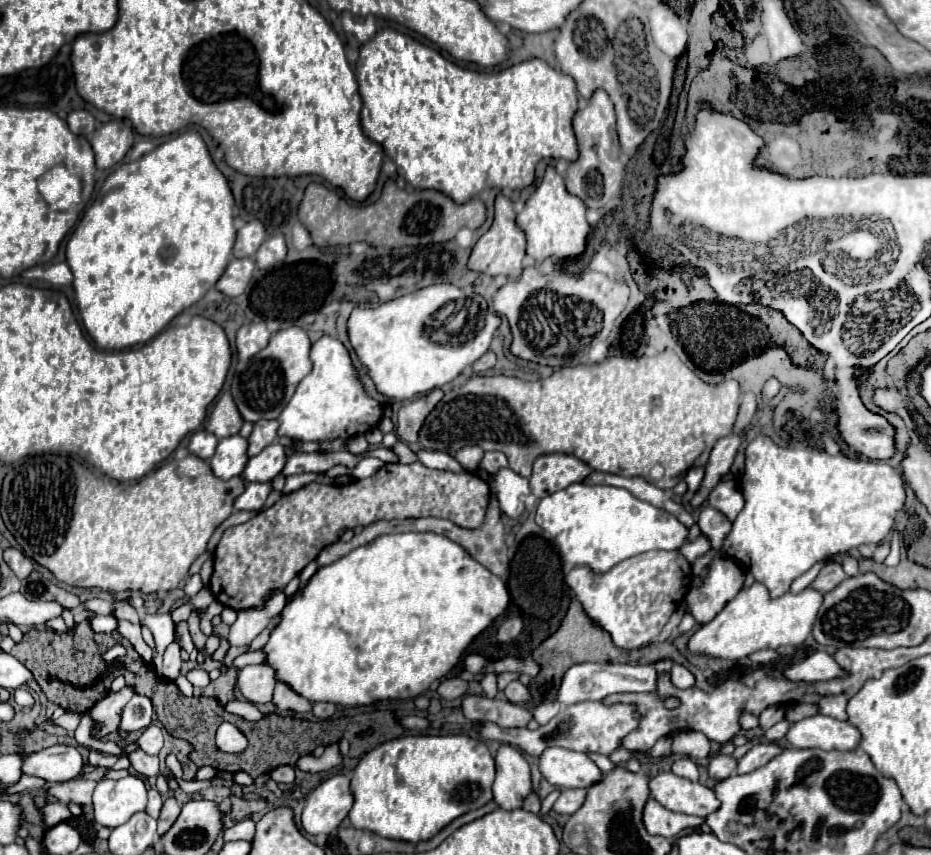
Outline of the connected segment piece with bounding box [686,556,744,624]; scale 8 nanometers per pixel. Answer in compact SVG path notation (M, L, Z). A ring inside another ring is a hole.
M714 558L702 586L690 588L686 594L686 604L696 622L710 622L740 592L742 584L744 572L732 558Z

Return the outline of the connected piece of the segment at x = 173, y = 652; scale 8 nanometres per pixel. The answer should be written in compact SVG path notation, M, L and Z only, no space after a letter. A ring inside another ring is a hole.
M172 642L166 652L164 652L164 678L166 680L176 680L178 674L180 674L180 664L182 664L182 658L180 658L180 648L176 642Z

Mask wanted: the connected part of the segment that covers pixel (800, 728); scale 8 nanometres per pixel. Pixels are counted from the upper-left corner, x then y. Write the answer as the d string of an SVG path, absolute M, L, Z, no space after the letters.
M816 714L792 724L786 740L794 748L856 750L862 736L850 722L840 722L832 716Z

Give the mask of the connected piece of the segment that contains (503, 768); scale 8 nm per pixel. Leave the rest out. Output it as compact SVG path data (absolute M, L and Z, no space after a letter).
M502 744L494 758L496 762L496 780L494 780L494 800L504 810L522 808L522 800L532 792L530 766L510 744Z

